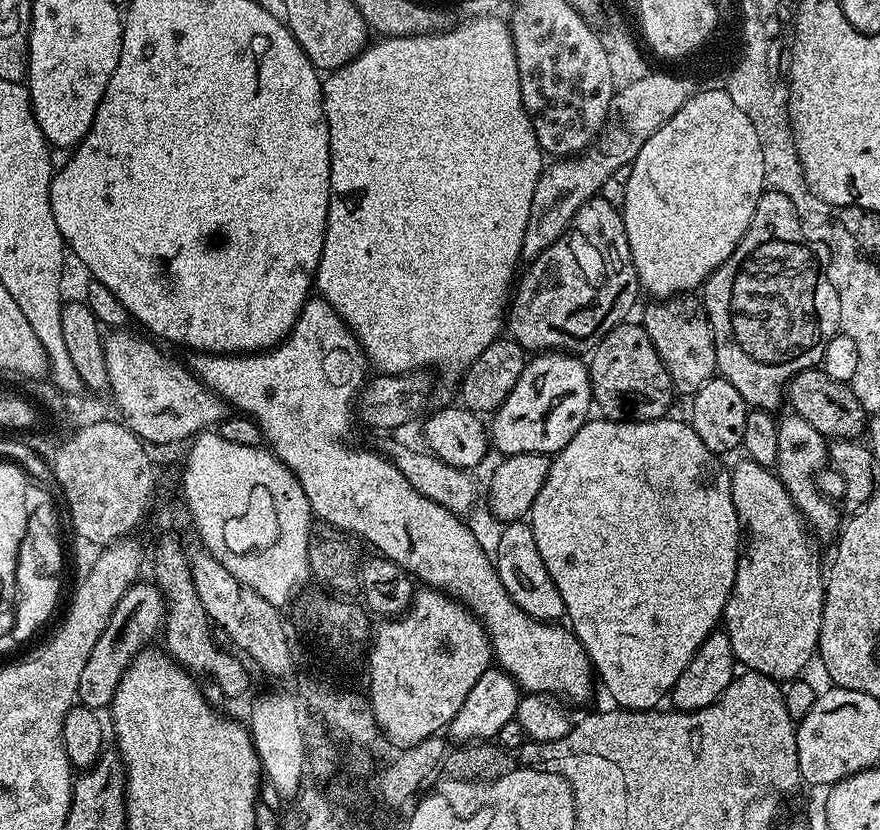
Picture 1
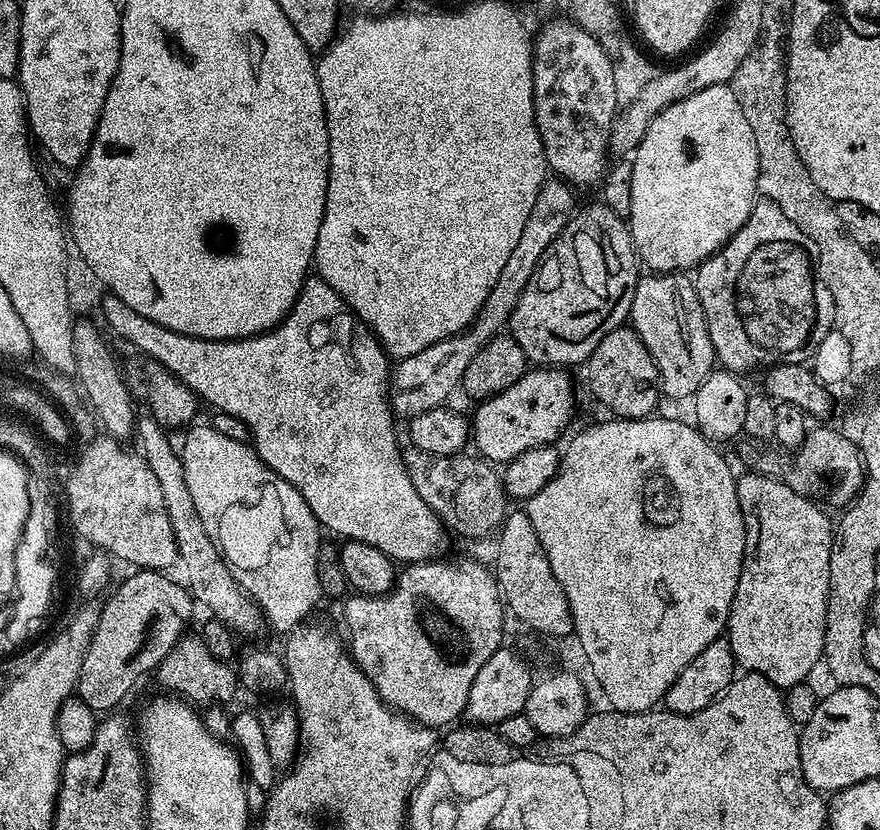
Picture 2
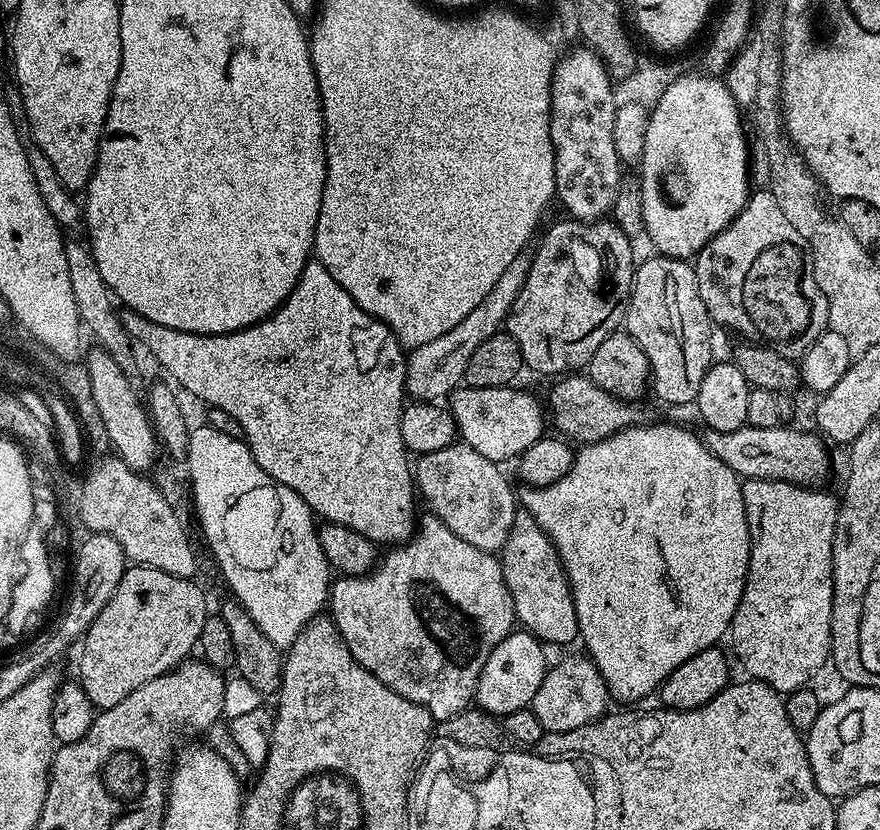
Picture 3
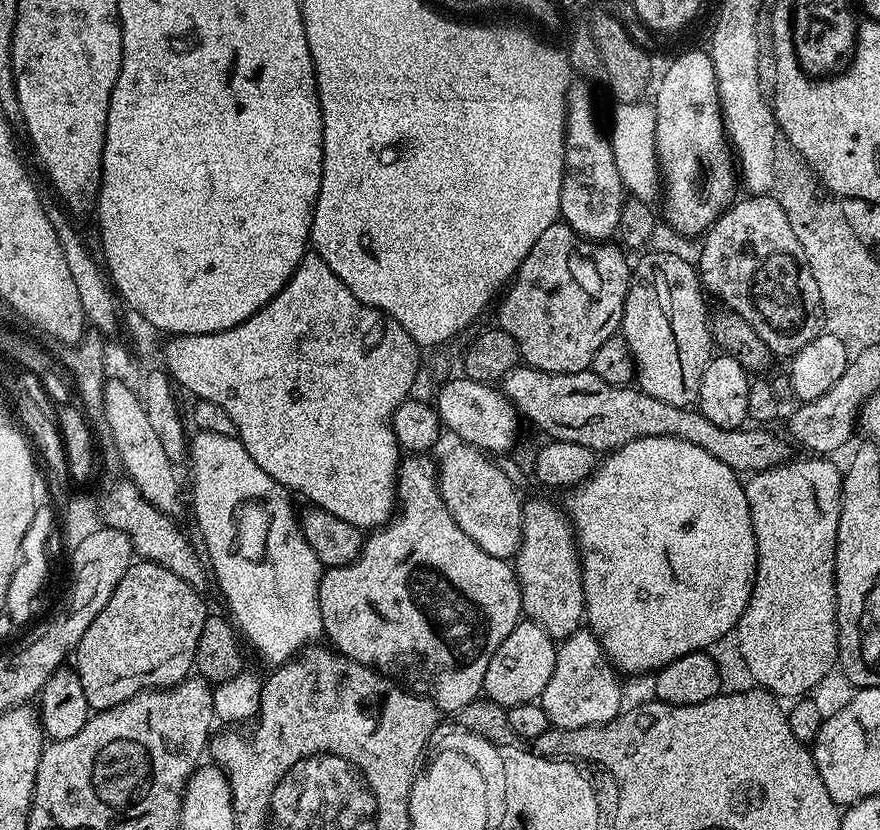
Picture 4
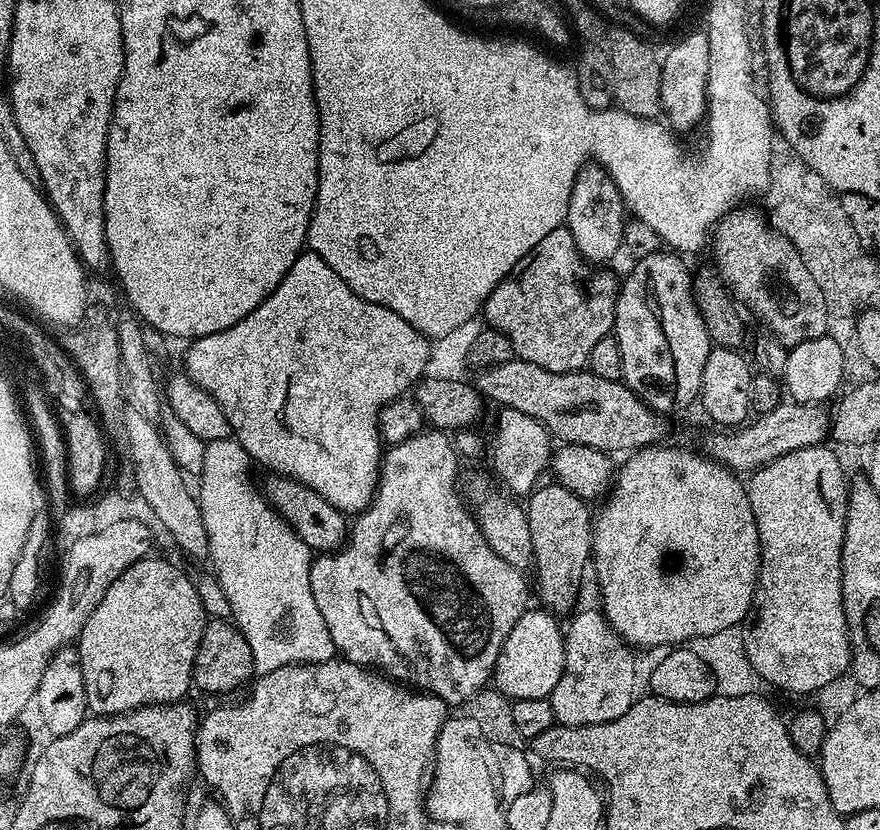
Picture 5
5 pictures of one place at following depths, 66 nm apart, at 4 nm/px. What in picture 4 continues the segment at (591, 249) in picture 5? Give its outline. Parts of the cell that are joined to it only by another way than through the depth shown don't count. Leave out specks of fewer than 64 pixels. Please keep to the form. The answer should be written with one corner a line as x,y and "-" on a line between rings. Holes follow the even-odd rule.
580,82
568,89
568,112
564,115
564,177
560,215
585,240
608,242
617,235
616,227
626,199
626,189
618,174
612,141
596,121
592,92

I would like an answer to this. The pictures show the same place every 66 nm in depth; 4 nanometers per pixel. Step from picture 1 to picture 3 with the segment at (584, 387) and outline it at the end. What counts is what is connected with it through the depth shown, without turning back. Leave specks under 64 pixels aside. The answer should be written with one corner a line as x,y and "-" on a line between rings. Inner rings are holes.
461,386
450,397
450,411
456,423
459,439
499,466
505,463
504,460
515,461
546,432
546,408
541,397
539,400
528,392
519,392
516,386

